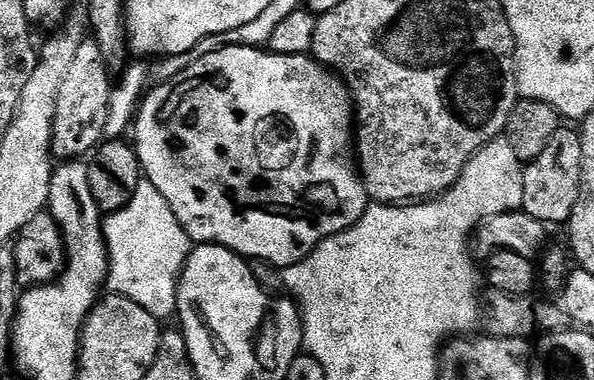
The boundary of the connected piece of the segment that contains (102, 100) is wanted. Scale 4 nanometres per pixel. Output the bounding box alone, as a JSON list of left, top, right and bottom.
[53,37,111,161]

